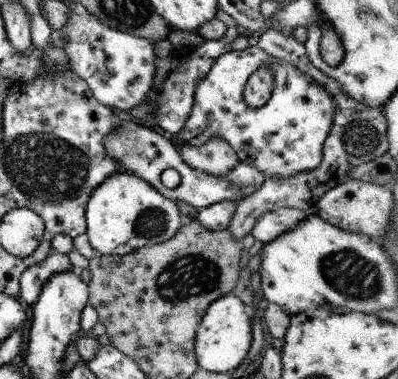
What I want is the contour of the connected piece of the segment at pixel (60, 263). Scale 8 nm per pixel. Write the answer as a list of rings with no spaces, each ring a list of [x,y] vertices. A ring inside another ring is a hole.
[[[54,252],[43,261],[27,268],[20,277],[20,300],[27,307],[35,305],[47,280],[55,274],[72,270],[70,259],[67,255]]]

